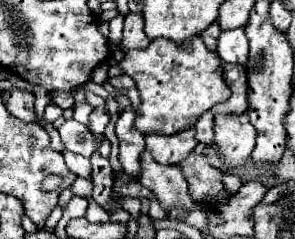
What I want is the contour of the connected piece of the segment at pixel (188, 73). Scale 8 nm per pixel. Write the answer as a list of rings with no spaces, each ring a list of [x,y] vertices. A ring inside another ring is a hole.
[[[193,36],[181,46],[175,42],[159,42],[157,38],[143,50],[125,50],[125,56],[117,66],[135,80],[137,90],[141,92],[135,122],[141,134],[175,134],[195,124],[203,112],[211,110],[219,102],[225,102],[231,94],[223,80],[221,58],[205,46],[201,36]]]

